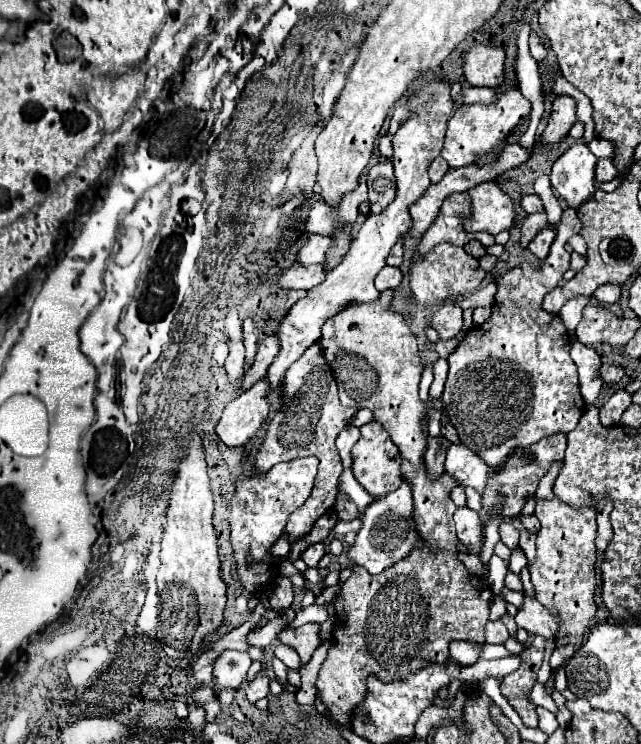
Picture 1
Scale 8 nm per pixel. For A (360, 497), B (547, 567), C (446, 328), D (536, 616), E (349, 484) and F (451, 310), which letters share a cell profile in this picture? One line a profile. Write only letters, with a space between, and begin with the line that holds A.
A E
B
C F
D

